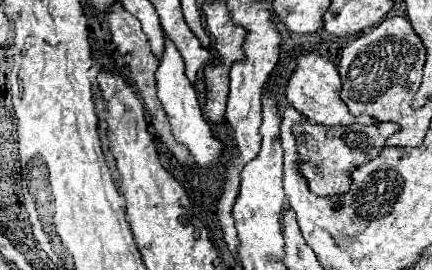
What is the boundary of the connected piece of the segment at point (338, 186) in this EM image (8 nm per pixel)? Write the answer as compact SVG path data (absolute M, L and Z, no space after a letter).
M302 121L298 125L294 125L294 135L296 135L296 149L298 149L298 173L306 179L308 189L314 195L336 195L342 193L350 187L350 171L370 159L374 159L382 149L384 149L384 141L386 137L394 135L398 131L398 125L394 123L378 123L378 125L352 125L352 127L322 127L318 123L312 121Z

